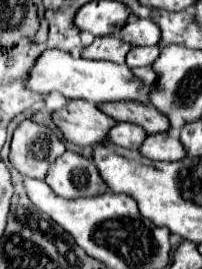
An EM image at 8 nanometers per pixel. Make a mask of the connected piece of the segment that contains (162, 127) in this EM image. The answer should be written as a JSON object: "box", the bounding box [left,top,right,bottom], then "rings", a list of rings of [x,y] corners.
{"box":[98,103,170,135],"rings":[[[104,103],[98,105],[106,115],[110,115],[116,121],[126,121],[140,125],[148,135],[154,133],[166,133],[170,129],[168,117],[154,109],[152,105],[144,103]]]}

